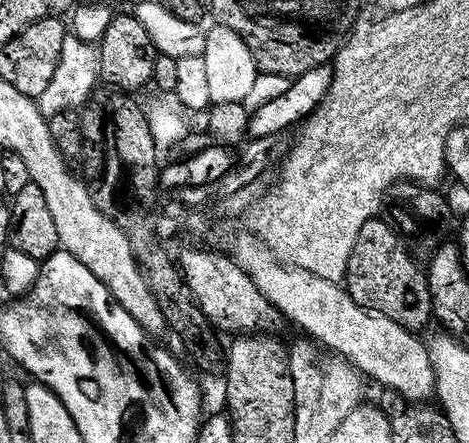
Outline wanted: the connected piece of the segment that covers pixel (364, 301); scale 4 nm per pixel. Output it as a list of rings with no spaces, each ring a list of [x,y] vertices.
[[[389,221],[364,224],[350,257],[348,289],[356,304],[380,312],[410,330],[422,332],[430,318],[435,317],[434,297],[427,271],[418,267],[409,249],[403,235]]]

